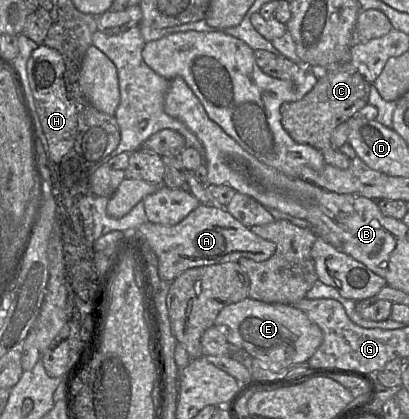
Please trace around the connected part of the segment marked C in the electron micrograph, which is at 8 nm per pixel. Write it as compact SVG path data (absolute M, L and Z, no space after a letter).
M350 62L318 72L318 81L309 93L299 101L286 102L281 106L281 123L296 143L318 149L326 164L339 169L347 169L351 164L351 159L339 149L333 148L331 136L337 126L356 116L359 110L368 104L372 85Z

